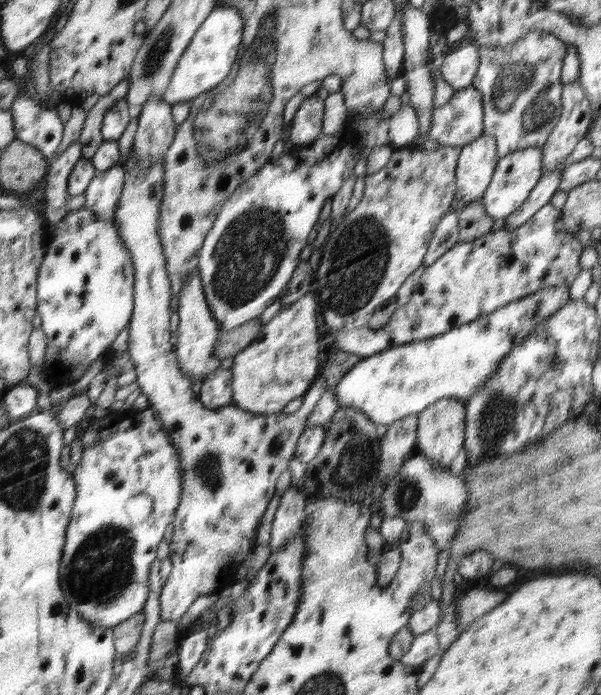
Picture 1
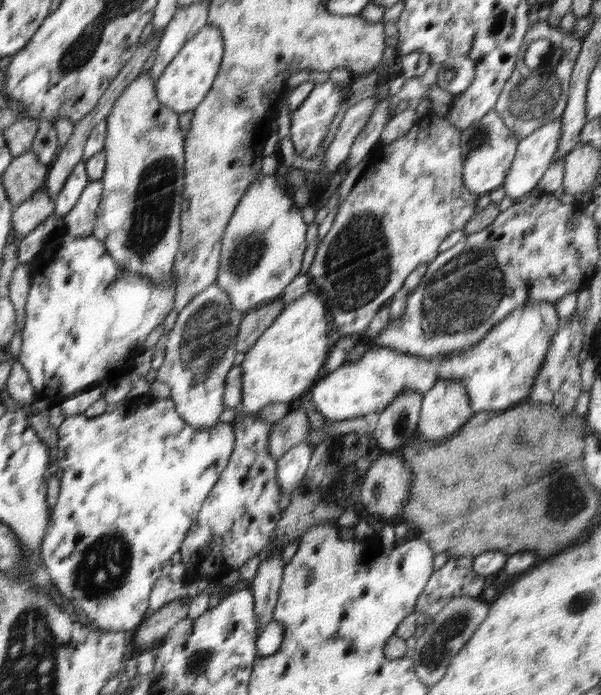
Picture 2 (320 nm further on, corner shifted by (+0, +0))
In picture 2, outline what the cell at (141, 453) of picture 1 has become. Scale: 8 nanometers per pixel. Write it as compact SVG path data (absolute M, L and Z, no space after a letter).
M167 397L164 400L154 400L150 404L140 404L134 410L128 408L122 416L114 414L114 411L104 412L100 416L90 418L87 418L84 413L68 416L57 428L57 435L59 436L57 461L58 467L62 468L62 478L60 478L58 501L51 511L48 530L41 544L41 562L45 565L48 575L50 575L50 582L54 584L54 588L58 590L60 596L66 600L69 599L74 608L82 610L82 614L93 622L94 627L104 631L133 633L144 621L144 614L150 606L150 594L160 576L160 570L154 570L154 568L158 568L158 566L162 568L162 564L180 550L180 544L196 520L208 493L216 484L222 471L228 468L235 444L233 426L231 423L218 422L209 428L194 428L175 411L174 401Z

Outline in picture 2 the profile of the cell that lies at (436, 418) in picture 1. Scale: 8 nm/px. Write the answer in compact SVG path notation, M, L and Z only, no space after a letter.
M440 380L422 395L417 434L434 443L449 439L475 414L465 386L457 380Z

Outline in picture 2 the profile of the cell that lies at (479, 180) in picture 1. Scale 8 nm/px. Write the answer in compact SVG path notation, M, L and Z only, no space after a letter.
M492 109L484 118L462 130L461 136L464 186L477 195L489 194L504 184L504 179L514 161L519 141L503 124L502 118Z

